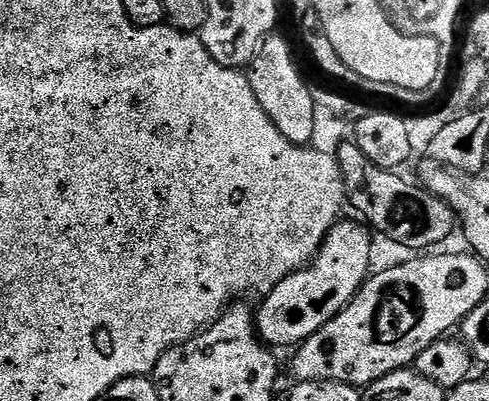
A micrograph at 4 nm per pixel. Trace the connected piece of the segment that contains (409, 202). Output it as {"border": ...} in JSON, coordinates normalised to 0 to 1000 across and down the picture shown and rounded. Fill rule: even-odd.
{"border":[[[726,349],[701,354],[689,377],[693,416],[701,431],[701,464],[710,471],[710,504],[728,524],[732,541],[769,586],[785,584],[824,613],[834,613],[840,628],[865,628],[890,618],[896,603],[906,603],[922,581],[935,574],[935,536],[914,504],[885,486],[838,444],[822,444],[806,424],[781,424],[763,409],[738,374]]]}

